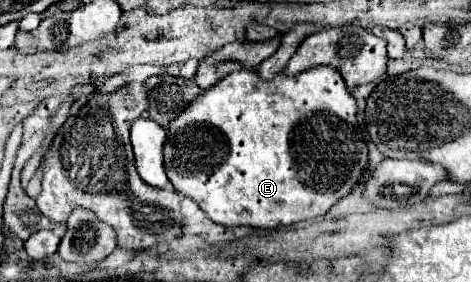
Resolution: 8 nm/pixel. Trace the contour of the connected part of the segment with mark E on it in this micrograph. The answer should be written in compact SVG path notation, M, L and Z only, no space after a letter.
M317 65L311 71L307 69L297 75L287 75L287 73L279 71L279 73L275 73L273 79L259 77L259 71L255 67L251 67L251 69L243 67L241 71L229 73L219 83L215 83L211 89L203 91L199 97L195 97L195 101L191 101L191 105L187 105L187 109L183 109L183 113L179 113L179 117L175 117L175 121L171 121L171 125L167 129L167 141L163 145L165 171L167 171L167 177L169 177L171 185L175 187L175 191L193 199L209 215L209 219L219 225L225 225L225 227L249 225L255 229L261 229L261 227L275 229L279 225L293 225L299 221L307 221L317 215L323 215L333 203L337 203L341 197L345 197L359 181L361 171L367 167L367 145L359 137L355 113L357 113L355 99L347 91L341 73L337 69L333 69L331 65Z

